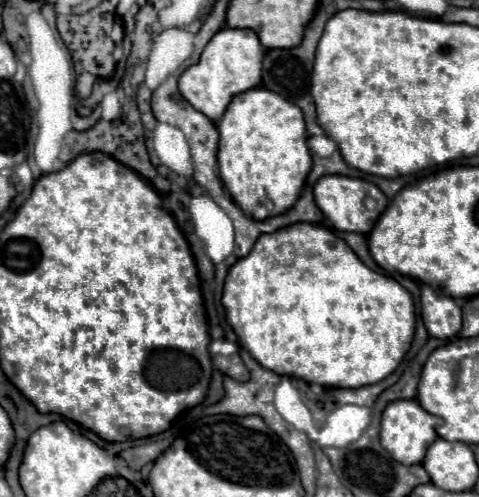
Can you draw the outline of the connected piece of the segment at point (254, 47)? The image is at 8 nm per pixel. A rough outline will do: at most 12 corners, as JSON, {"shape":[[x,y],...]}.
{"shape":[[224,27],[182,73],[180,93],[218,121],[260,85],[264,47]]}

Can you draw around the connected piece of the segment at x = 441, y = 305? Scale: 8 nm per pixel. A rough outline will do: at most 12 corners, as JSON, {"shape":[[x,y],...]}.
{"shape":[[422,285],[422,321],[432,337],[452,339],[462,311],[452,297]]}

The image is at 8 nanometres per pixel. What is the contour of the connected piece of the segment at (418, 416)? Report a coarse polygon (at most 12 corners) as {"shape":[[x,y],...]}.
{"shape":[[416,399],[384,407],[380,443],[402,465],[422,463],[438,437]]}

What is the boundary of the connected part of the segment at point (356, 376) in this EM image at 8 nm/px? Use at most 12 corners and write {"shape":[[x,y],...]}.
{"shape":[[332,231],[260,235],[222,307],[278,375],[364,387],[412,295]]}

